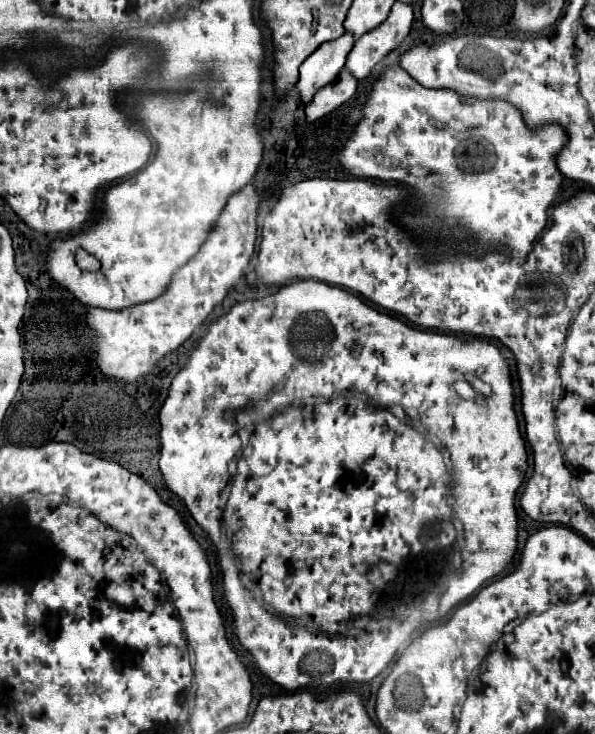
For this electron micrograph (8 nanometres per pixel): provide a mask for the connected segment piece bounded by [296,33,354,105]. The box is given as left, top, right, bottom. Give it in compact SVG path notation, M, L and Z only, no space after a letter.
M344 33L340 39L320 45L302 65L300 65L300 81L298 81L298 93L302 105L308 105L318 89L324 85L334 83L338 79L346 57L354 45L354 39L350 33Z

